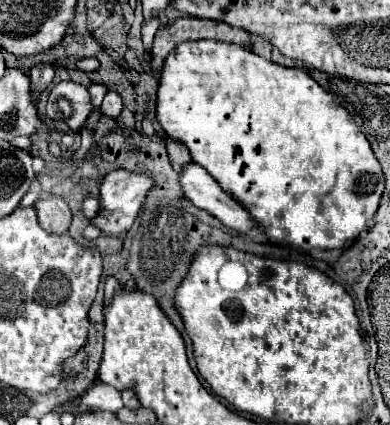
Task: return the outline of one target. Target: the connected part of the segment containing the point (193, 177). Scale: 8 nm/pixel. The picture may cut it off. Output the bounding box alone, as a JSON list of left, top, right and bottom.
[180,165,258,233]

